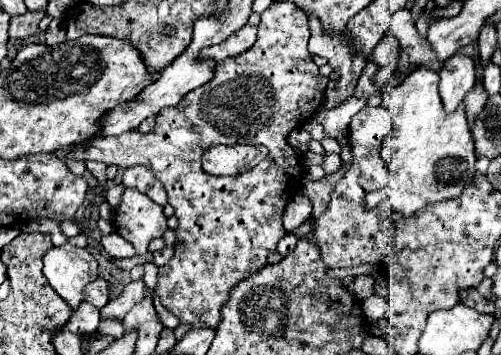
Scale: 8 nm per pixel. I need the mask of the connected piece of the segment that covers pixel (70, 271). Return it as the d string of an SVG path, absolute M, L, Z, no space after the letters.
M66 243L44 255L44 275L52 289L72 309L78 309L86 285L98 279L98 261L86 249Z

